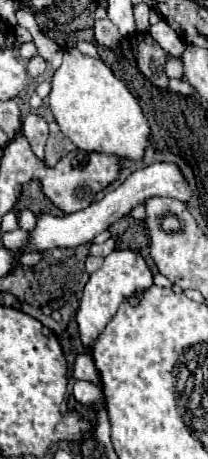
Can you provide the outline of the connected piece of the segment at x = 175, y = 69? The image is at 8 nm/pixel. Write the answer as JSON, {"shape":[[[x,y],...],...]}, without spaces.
{"shape":[[[168,57],[168,59],[166,59],[166,67],[164,67],[164,71],[166,71],[166,75],[168,75],[170,79],[180,79],[180,77],[184,75],[184,65],[182,65],[180,59]]]}

